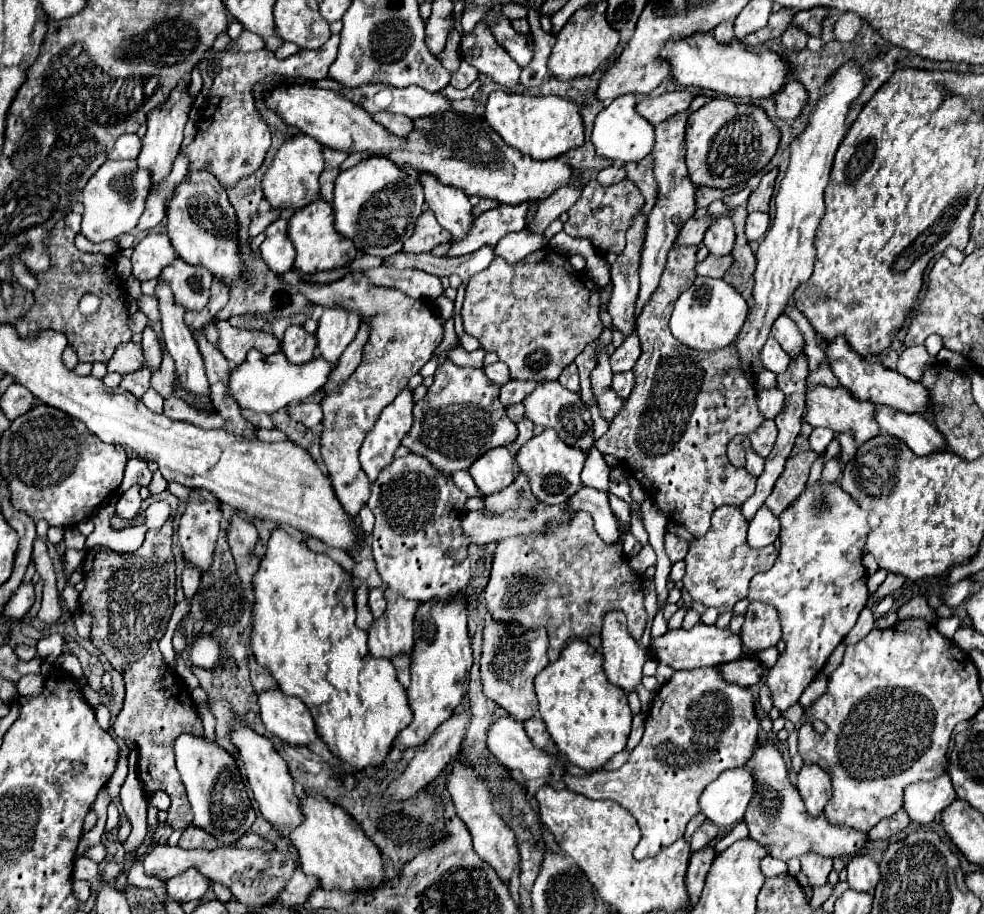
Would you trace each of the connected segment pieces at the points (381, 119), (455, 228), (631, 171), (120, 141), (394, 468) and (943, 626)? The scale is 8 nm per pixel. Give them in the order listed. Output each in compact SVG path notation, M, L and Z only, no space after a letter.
M377 112L377 114L373 114L373 120L377 124L381 124L389 134L395 134L395 136L401 136L401 138L407 138L413 130L413 120L407 118L407 116L401 116L401 114Z
M419 172L419 182L425 192L425 202L435 212L437 222L453 234L453 240L461 240L473 224L467 194L461 188L441 184L429 172Z
M649 154L645 160L641 162L631 162L625 166L627 170L627 178L631 182L635 182L635 186L641 190L641 194L645 196L645 222L649 216L649 210L653 208L653 202L657 202L657 182L653 178L653 156Z
M123 134L117 138L113 150L109 152L109 160L127 160L127 158L137 158L141 150L141 140L137 134Z
M419 454L395 458L381 470L377 482L371 484L367 506L375 514L373 556L383 584L421 604L431 598L447 600L467 588L471 578L467 548L471 542L461 530L467 500L469 496L453 480L447 480Z
M951 616L948 618L940 618L935 627L943 636L952 639L960 623L961 620L957 616Z

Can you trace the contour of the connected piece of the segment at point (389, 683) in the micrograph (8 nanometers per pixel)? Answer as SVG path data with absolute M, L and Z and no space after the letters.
M279 528L267 542L267 554L259 564L253 586L253 654L257 662L275 676L285 694L301 698L309 708L319 738L341 762L341 772L335 774L335 778L343 780L345 776L363 772L369 766L383 766L389 750L393 748L393 740L411 722L413 712L409 710L407 690L399 684L391 660L373 658L367 646L367 632L355 626L355 588L351 584L351 574L327 554L317 554L315 558L315 552L311 552L305 542L293 540L291 534Z

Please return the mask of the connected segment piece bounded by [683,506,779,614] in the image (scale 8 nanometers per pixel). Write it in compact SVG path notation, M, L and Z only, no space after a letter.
M721 506L713 512L711 528L705 536L691 542L687 552L685 564L687 572L683 578L685 590L691 594L693 600L701 602L703 606L713 606L719 614L733 610L733 606L747 596L749 582L755 574L765 572L773 566L777 558L775 546L765 546L759 550L749 548L747 544L747 520L741 514L739 506Z

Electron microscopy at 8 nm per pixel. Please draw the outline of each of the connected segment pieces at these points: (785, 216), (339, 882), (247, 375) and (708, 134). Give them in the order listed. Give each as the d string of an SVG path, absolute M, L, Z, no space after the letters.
M855 62L843 64L837 74L833 74L827 82L827 90L823 90L815 110L811 112L809 126L803 134L799 134L791 142L791 162L787 174L779 186L775 198L775 218L773 226L769 228L765 240L761 242L757 256L757 270L755 270L755 288L753 288L753 308L747 314L747 320L737 336L737 352L741 360L741 368L745 378L755 386L755 392L763 388L775 388L777 380L775 374L761 366L761 346L765 346L771 326L775 318L785 314L789 300L799 284L807 282L813 272L815 262L815 246L813 236L821 222L821 214L825 212L823 206L823 190L829 182L829 172L833 164L833 156L845 136L845 118L849 112L851 102L861 94L865 86L865 76Z
M305 792L301 812L303 822L289 832L289 840L299 852L303 872L319 876L323 890L367 890L387 880L381 852L341 806L331 804L317 792Z
M251 350L247 354L247 360L231 372L229 388L231 388L231 396L239 402L241 408L273 414L275 410L289 406L291 402L301 402L307 396L321 390L325 386L325 382L329 380L331 370L335 370L335 366L337 364L325 362L325 358L321 358L321 356L313 358L311 362L305 362L301 366L293 366L289 360L285 360L285 356L281 352L273 354L273 356L265 356L259 350Z
M713 98L687 120L687 166L691 160L691 182L695 186L731 188L763 170L773 158L779 144L779 130L767 114L745 102Z

